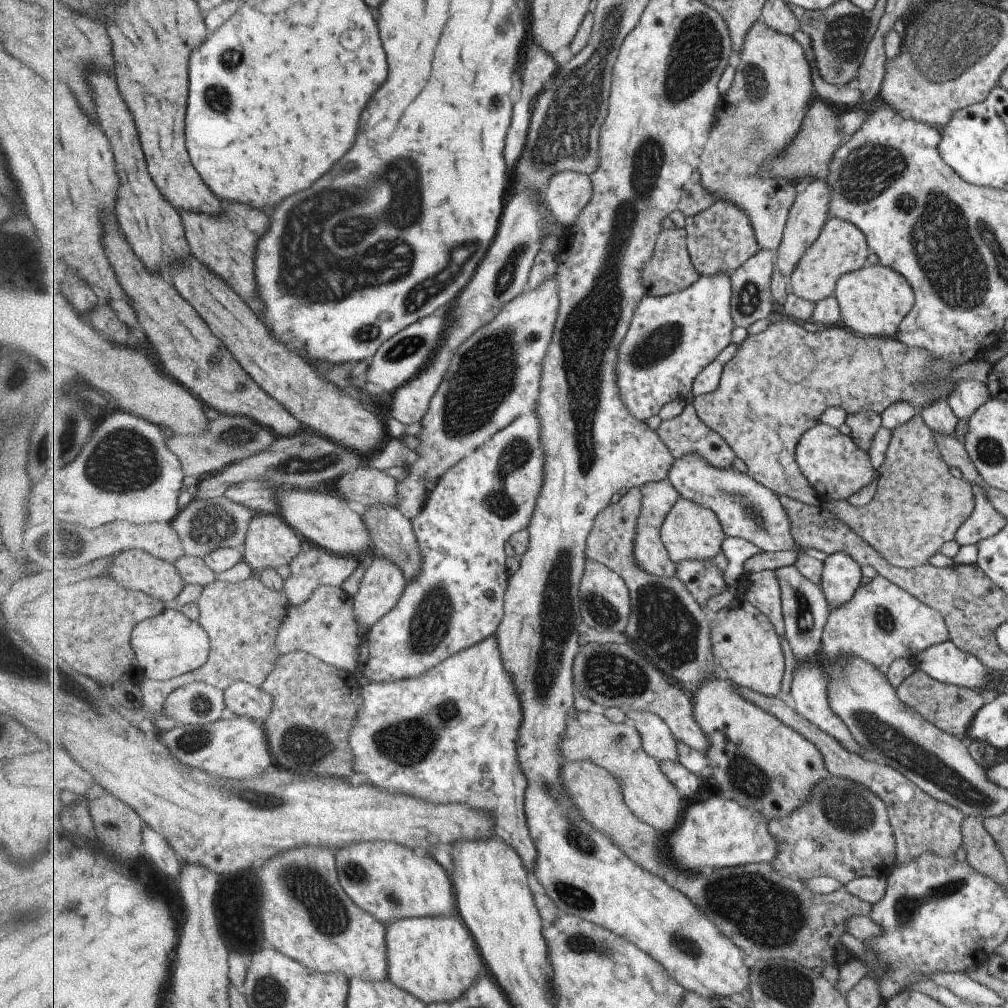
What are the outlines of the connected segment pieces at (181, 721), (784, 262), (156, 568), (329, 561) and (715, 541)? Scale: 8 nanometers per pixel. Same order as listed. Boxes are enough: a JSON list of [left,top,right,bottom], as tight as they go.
[[161,682,228,727],[775,178,832,277],[111,549,187,605],[284,544,357,606],[662,497,726,564]]

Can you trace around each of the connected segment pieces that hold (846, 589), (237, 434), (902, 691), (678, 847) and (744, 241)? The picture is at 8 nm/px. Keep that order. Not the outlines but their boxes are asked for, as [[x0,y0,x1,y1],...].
[[820,551,861,607],[169,415,279,480],[895,669,990,737],[665,793,778,872],[669,199,761,275]]

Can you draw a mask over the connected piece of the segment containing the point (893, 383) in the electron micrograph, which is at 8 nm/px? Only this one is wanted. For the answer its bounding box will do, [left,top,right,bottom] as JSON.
[693,318,959,506]

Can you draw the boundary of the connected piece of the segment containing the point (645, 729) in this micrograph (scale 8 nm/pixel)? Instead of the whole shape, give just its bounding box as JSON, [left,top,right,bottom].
[627,710,679,763]

